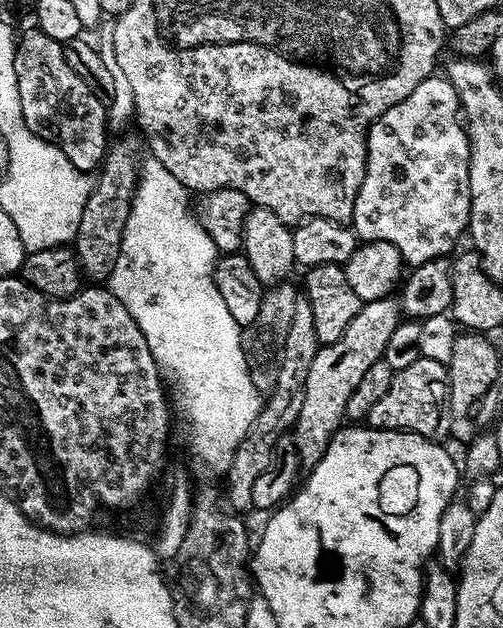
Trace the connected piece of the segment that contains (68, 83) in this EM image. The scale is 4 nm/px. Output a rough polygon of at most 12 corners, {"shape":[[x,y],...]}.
{"shape":[[30,26],[16,40],[24,122],[76,170],[106,159],[108,108]]}

